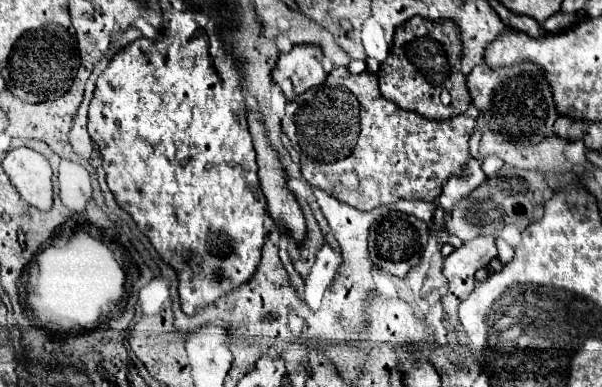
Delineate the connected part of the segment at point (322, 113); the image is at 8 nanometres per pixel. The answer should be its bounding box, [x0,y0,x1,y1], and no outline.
[281,67,477,211]

